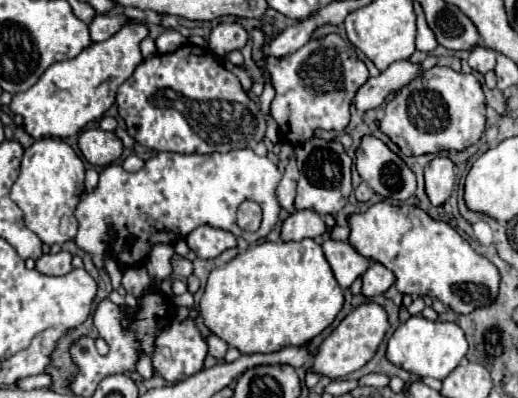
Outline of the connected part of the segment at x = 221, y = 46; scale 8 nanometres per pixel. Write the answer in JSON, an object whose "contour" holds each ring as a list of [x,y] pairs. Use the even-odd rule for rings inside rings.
{"contour":[[[220,23],[212,29],[210,39],[208,39],[208,49],[222,57],[228,55],[236,49],[242,49],[248,41],[248,33],[242,29],[242,25],[238,23]]]}

